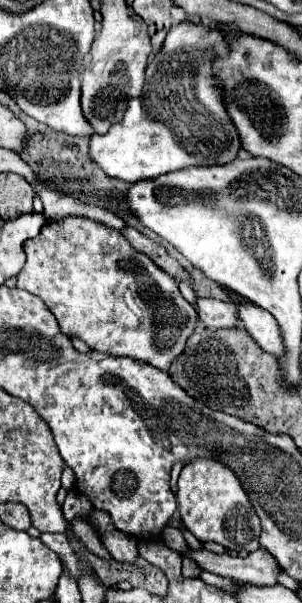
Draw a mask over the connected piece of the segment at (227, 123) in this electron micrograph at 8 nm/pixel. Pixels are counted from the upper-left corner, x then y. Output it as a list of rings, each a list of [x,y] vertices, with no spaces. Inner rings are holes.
[[[182,21],[170,27],[162,49],[148,61],[146,83],[138,99],[128,101],[124,119],[106,135],[92,133],[90,159],[108,177],[136,183],[194,165],[224,165],[236,159],[240,137],[230,117],[224,113],[220,89],[212,85],[208,73],[208,53],[220,43],[220,53],[228,49],[222,33],[208,33],[200,21]]]

